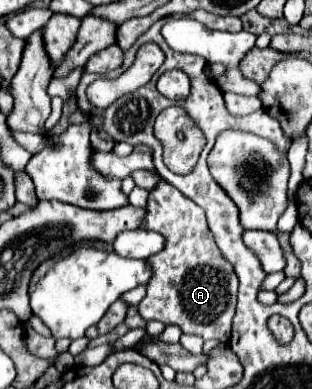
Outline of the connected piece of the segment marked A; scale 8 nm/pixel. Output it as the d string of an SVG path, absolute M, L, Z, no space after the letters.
M159 180L149 194L147 218L143 218L141 228L163 234L165 246L159 254L153 254L147 260L153 276L147 284L147 296L139 304L139 314L145 320L177 324L183 334L197 334L203 340L215 338L217 342L229 342L237 302L237 276L233 266L215 246L203 210L187 196L179 194L175 186Z

